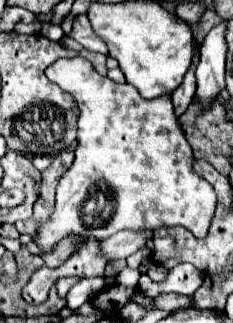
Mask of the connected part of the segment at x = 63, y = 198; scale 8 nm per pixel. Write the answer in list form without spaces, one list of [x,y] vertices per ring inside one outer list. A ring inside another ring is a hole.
[[[83,57],[73,59],[59,59],[47,69],[47,77],[57,83],[63,91],[71,93],[75,101],[79,103],[79,129],[77,129],[77,149],[75,149],[75,161],[73,165],[63,173],[59,187],[57,187],[57,203],[53,215],[37,229],[35,243],[41,249],[41,253],[51,253],[61,239],[67,235],[81,235],[81,237],[93,237],[97,241],[103,241],[117,231],[147,231],[147,229],[159,229],[159,227],[175,227],[181,225],[189,229],[195,237],[205,237],[215,213],[217,195],[213,187],[199,179],[191,167],[191,147],[187,139],[183,139],[183,131],[179,131],[173,103],[169,95],[157,97],[157,99],[143,99],[139,91],[129,83],[115,83],[109,77],[99,75],[93,65]],[[105,181],[111,197],[113,197],[113,215],[111,219],[99,227],[99,229],[87,229],[81,221],[81,209],[89,195],[95,191],[95,187]]]

